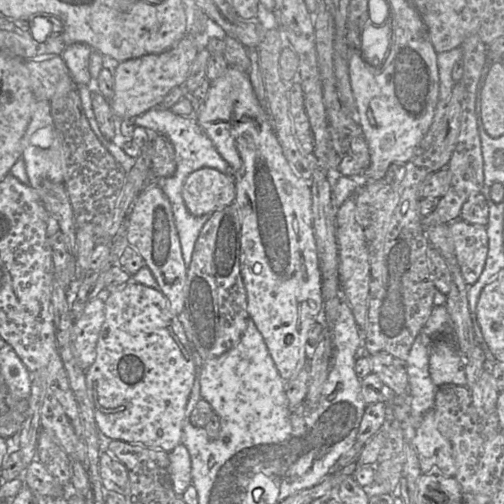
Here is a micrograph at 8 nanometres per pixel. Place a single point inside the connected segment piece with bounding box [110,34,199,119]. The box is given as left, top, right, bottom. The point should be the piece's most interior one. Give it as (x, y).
(140, 84)

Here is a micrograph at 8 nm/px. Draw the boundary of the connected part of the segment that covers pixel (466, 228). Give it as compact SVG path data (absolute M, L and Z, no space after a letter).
M457 219L449 225L462 276L472 286L479 279L488 255L488 235L484 226Z

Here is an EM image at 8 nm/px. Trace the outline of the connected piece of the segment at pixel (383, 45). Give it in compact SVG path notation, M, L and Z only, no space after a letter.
M379 22L365 28L360 38L360 52L363 59L372 66L381 65L390 50L391 32L383 31Z

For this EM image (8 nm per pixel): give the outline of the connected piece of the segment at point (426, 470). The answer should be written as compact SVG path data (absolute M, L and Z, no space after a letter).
M430 410L416 429L413 440L422 474L454 477L456 464L451 443L437 427L435 414Z

